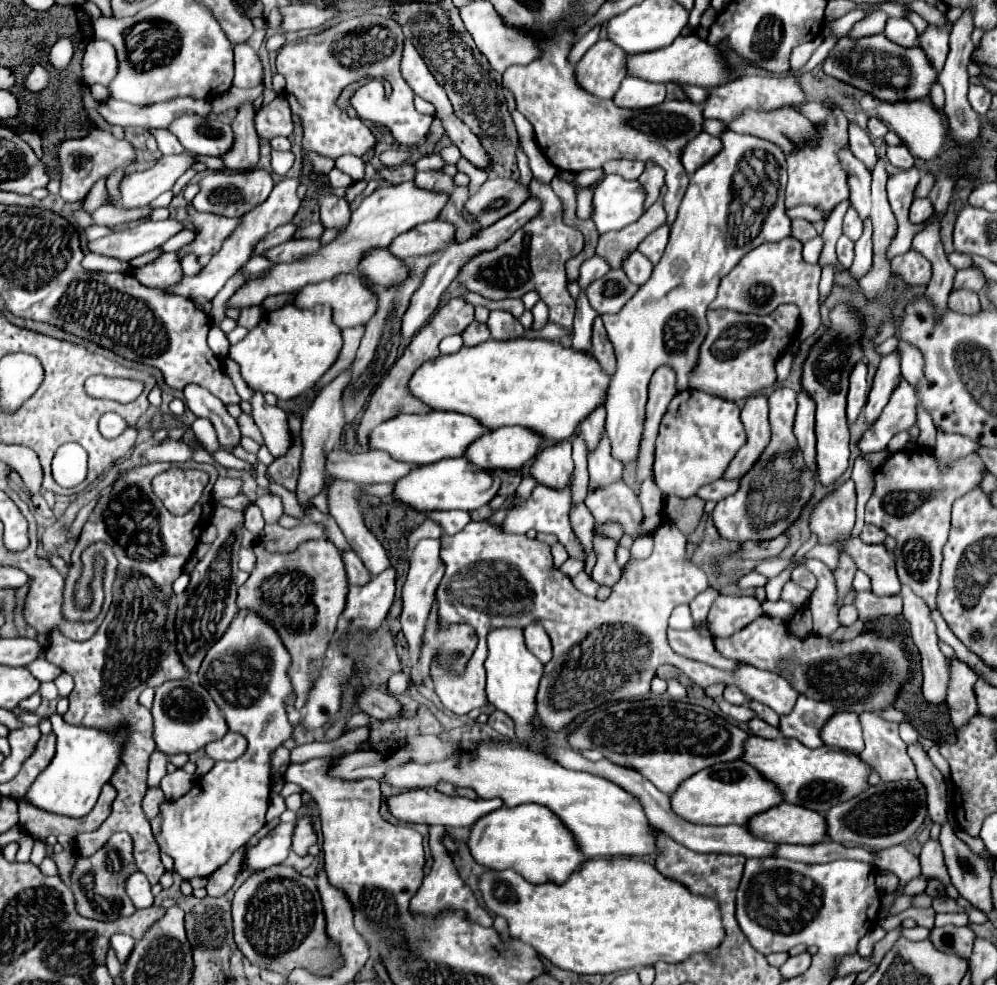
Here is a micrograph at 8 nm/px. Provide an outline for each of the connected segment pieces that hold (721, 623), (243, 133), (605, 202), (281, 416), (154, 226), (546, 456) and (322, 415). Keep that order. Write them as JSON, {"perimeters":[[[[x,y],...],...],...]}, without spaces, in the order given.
{"perimeters":[[[[720,595],[708,612],[709,631],[714,637],[730,637],[761,615],[761,605],[753,596]]],[[[243,103],[239,107],[237,119],[231,123],[233,145],[221,155],[221,161],[227,169],[249,171],[259,159],[259,139],[253,129],[253,115],[255,109],[251,107],[251,103]]],[[[607,175],[593,189],[591,219],[597,231],[619,231],[643,215],[645,191],[639,181],[627,181],[621,175]]],[[[261,391],[253,393],[251,409],[253,409],[253,419],[261,429],[265,445],[271,451],[271,455],[279,457],[279,453],[285,453],[285,449],[289,449],[289,429],[285,425],[287,413],[279,407],[269,407]]],[[[167,219],[167,221],[143,221],[133,229],[121,229],[115,233],[109,233],[101,239],[89,241],[87,249],[95,255],[115,257],[119,261],[129,261],[135,255],[141,255],[145,251],[157,249],[163,245],[171,235],[183,229],[183,223]]],[[[557,443],[549,445],[539,451],[535,463],[531,465],[531,475],[549,487],[561,487],[569,481],[573,473],[573,459],[571,459],[571,443]]],[[[351,367],[343,371],[339,377],[335,377],[327,387],[319,391],[307,413],[303,415],[303,429],[301,429],[301,439],[303,439],[303,459],[301,459],[301,477],[297,485],[297,497],[301,503],[309,503],[313,495],[317,495],[323,485],[325,485],[325,455],[337,445],[337,441],[343,435],[343,425],[345,425],[345,415],[343,415],[343,391],[351,381]]]]}

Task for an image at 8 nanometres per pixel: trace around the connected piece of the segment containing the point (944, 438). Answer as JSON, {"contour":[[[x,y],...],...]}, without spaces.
{"contour":[[[937,427],[937,443],[935,443],[935,453],[941,463],[953,461],[953,457],[965,457],[970,453],[977,453],[981,445],[965,435],[957,433],[945,433],[943,429]]]}

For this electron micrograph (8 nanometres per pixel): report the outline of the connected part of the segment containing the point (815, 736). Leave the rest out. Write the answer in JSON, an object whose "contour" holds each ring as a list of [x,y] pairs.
{"contour":[[[799,695],[795,709],[781,717],[781,733],[783,737],[793,737],[803,745],[815,749],[821,747],[823,741],[819,737],[825,723],[837,713],[837,709],[825,701],[815,701],[805,695]]]}

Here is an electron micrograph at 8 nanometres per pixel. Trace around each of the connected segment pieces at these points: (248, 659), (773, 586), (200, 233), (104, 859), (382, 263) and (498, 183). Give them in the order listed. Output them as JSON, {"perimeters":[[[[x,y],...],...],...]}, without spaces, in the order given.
{"perimeters":[[[[239,611],[237,617],[233,619],[233,625],[229,625],[225,637],[209,649],[205,655],[205,661],[201,663],[199,669],[199,683],[209,691],[217,707],[221,709],[227,725],[231,731],[241,733],[247,741],[249,747],[243,757],[239,757],[233,763],[215,763],[215,767],[197,783],[193,789],[177,799],[177,801],[165,801],[161,805],[161,815],[163,815],[163,825],[161,833],[155,837],[161,851],[173,857],[175,861],[175,871],[183,879],[191,877],[209,877],[217,867],[221,867],[235,849],[245,845],[263,825],[265,825],[265,813],[269,805],[269,789],[271,789],[271,773],[269,773],[269,755],[283,745],[285,739],[291,737],[293,725],[287,721],[285,713],[285,697],[291,693],[289,679],[285,677],[285,669],[289,667],[289,653],[285,653],[285,647],[281,645],[281,639],[269,625],[263,621],[257,621],[253,613],[249,611]]],[[[783,571],[783,573],[777,575],[775,579],[769,579],[769,583],[765,585],[765,591],[767,591],[767,599],[769,599],[769,601],[777,601],[777,599],[779,599],[781,587],[791,579],[789,575],[791,575],[791,571]]],[[[191,202],[187,205],[187,213],[194,226],[192,230],[195,233],[195,239],[177,251],[179,261],[185,255],[197,255],[197,257],[215,255],[221,243],[225,243],[225,239],[229,237],[229,233],[233,233],[241,223],[241,219],[223,219],[212,213],[198,212]]],[[[115,833],[95,855],[79,857],[69,875],[69,889],[73,891],[77,913],[97,921],[115,921],[119,917],[133,915],[135,907],[129,901],[123,883],[135,871],[137,867],[133,861],[133,843],[125,833]]],[[[371,249],[363,257],[359,265],[359,273],[371,279],[377,285],[377,289],[389,287],[407,277],[407,269],[403,267],[403,263],[393,255],[389,255],[387,249]]],[[[489,179],[465,203],[465,211],[475,219],[477,229],[485,229],[501,217],[513,213],[529,199],[529,189],[513,179]]]]}

